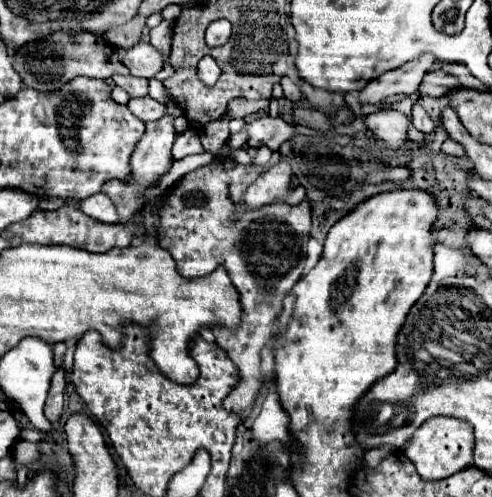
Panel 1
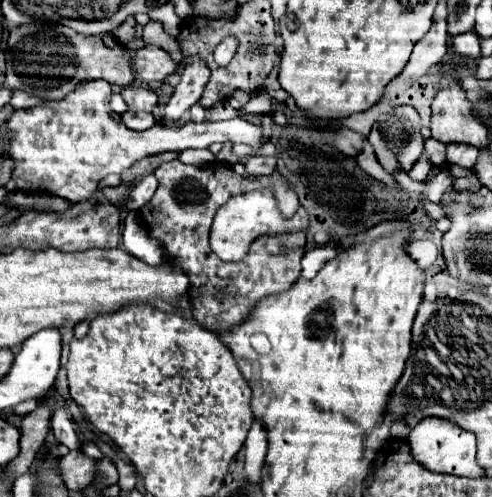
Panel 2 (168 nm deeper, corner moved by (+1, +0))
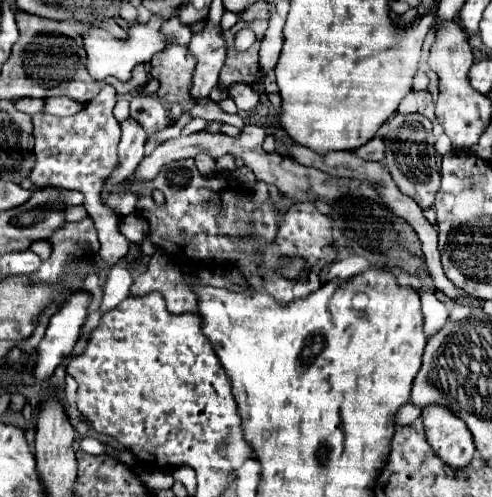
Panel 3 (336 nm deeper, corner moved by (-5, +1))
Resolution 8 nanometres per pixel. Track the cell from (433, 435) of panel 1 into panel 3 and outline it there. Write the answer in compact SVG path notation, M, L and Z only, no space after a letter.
M427 406L421 418L429 446L445 464L455 470L471 464L475 456L475 444L461 418L455 418L455 414L451 414L451 410L445 406Z

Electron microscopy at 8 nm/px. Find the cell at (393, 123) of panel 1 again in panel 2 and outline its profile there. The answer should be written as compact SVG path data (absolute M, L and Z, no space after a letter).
M375 125L373 131L369 133L369 143L373 145L377 161L387 173L395 173L399 169L409 173L423 153L423 137L417 131L407 141L403 141L403 139L383 137Z

